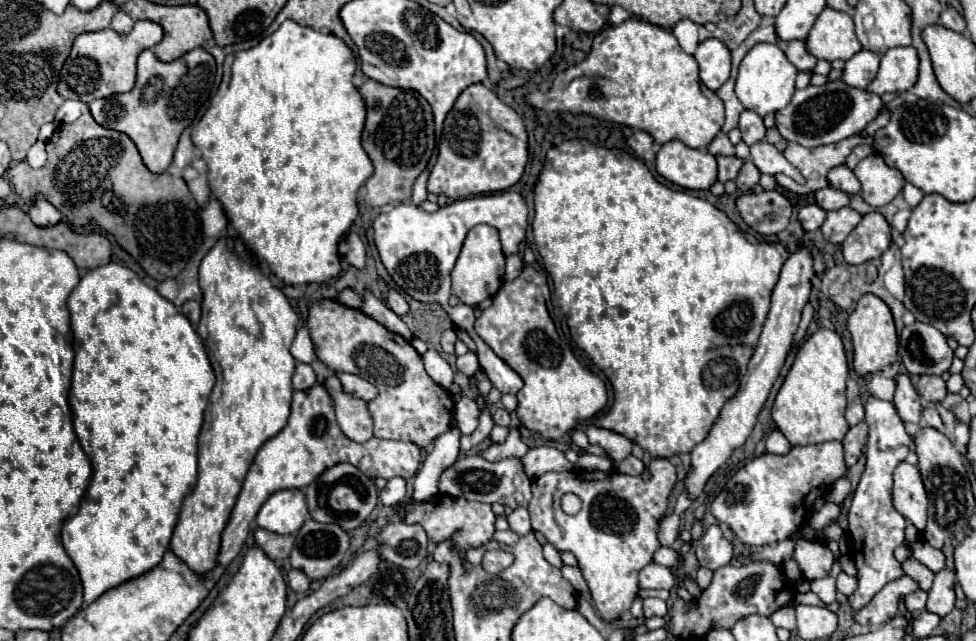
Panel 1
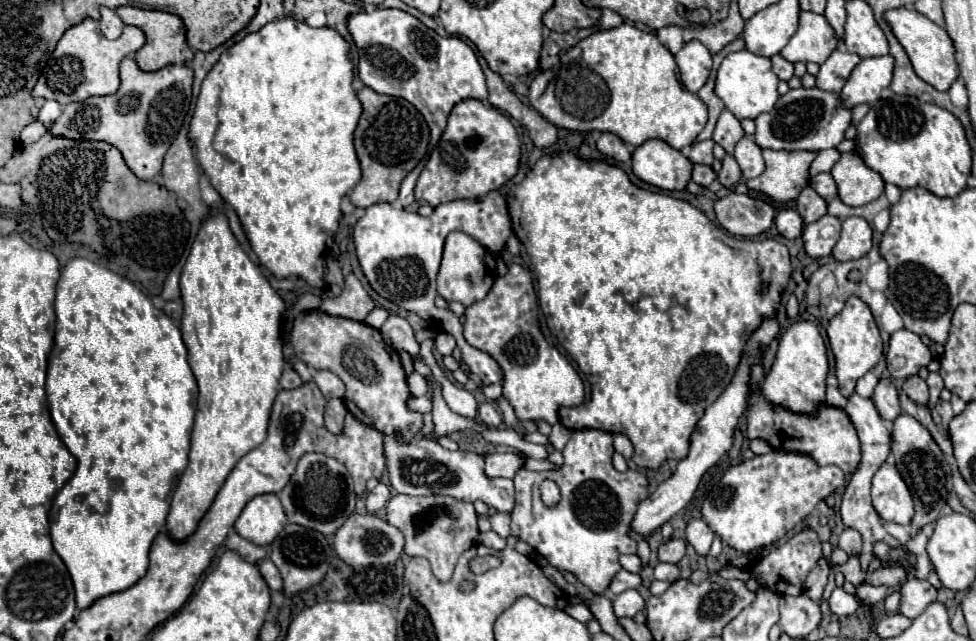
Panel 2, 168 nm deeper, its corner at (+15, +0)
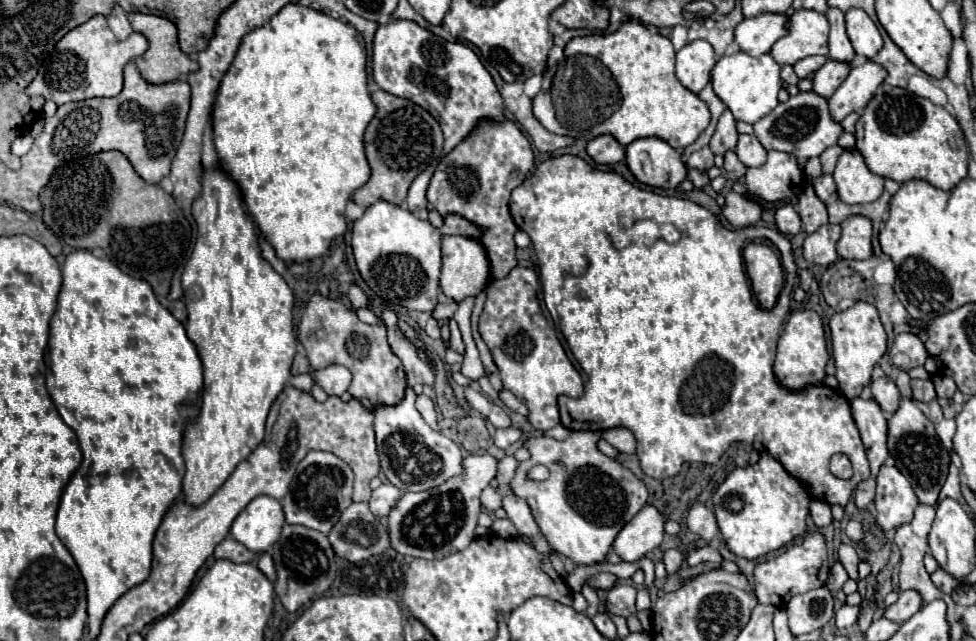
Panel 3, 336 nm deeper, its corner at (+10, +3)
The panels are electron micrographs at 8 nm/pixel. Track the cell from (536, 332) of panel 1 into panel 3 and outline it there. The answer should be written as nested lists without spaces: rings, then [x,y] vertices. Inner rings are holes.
[[[513,268],[509,276],[493,280],[487,290],[485,308],[479,320],[479,334],[489,346],[493,360],[499,368],[503,388],[513,392],[529,408],[529,422],[537,430],[551,430],[559,424],[557,398],[561,394],[581,398],[583,380],[575,366],[569,362],[557,332],[547,324],[537,290],[539,278],[531,268]]]

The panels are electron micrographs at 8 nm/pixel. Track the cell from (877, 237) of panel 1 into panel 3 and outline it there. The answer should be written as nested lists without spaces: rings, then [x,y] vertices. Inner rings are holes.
[[[849,216],[841,222],[841,228],[843,234],[837,242],[837,254],[853,260],[871,258],[871,220],[865,216]]]

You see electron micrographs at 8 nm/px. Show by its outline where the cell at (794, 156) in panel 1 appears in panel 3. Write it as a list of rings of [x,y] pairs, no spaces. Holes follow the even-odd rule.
[[[777,150],[769,152],[763,166],[749,168],[745,178],[747,190],[767,202],[781,202],[785,198],[797,196],[805,182],[803,170],[797,166],[797,158]]]

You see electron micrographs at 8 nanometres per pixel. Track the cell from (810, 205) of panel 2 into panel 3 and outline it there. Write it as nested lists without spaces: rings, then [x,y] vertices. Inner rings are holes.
[[[805,186],[799,196],[799,216],[803,220],[803,230],[807,234],[815,232],[819,226],[827,224],[827,208],[817,198],[813,186]]]

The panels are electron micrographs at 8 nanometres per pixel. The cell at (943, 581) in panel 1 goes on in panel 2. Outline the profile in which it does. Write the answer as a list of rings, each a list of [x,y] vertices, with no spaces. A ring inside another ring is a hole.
[[[910,577],[902,589],[900,589],[900,607],[898,613],[914,619],[918,617],[932,601],[936,601],[936,589],[928,581],[916,581],[916,577]]]

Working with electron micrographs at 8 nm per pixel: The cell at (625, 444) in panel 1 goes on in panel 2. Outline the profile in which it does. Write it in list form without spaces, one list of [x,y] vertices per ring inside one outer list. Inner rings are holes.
[[[582,429],[572,431],[570,441],[566,443],[562,455],[564,465],[558,471],[518,471],[514,475],[514,487],[516,487],[516,501],[520,505],[532,505],[532,497],[536,497],[536,485],[540,485],[544,479],[556,481],[560,487],[560,503],[556,507],[544,505],[544,557],[550,565],[554,565],[560,571],[570,571],[578,577],[580,583],[588,585],[592,593],[600,595],[604,589],[608,589],[608,581],[620,571],[618,557],[620,553],[636,553],[636,541],[628,535],[628,525],[636,513],[636,505],[648,497],[648,479],[642,471],[616,471],[612,467],[612,435],[598,431],[598,429]]]

